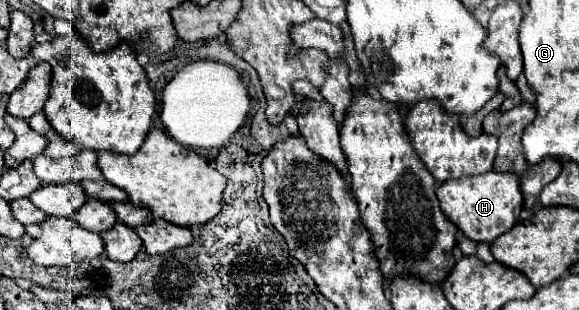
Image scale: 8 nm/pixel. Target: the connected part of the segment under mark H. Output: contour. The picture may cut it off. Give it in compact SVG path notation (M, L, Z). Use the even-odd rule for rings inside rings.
M490 171L474 177L460 177L460 179L450 179L444 181L436 195L440 199L440 207L444 215L454 221L468 239L472 241L486 241L492 243L498 235L510 231L524 207L522 191L520 191L520 181L518 173L500 173L500 171Z

